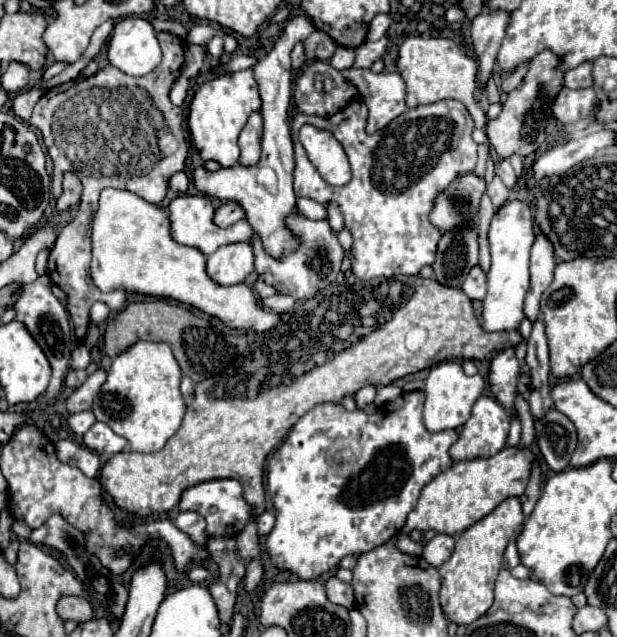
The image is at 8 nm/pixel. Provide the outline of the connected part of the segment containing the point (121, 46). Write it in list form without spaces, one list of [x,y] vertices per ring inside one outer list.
[[[145,17],[115,23],[109,39],[109,63],[127,75],[145,75],[159,65],[161,49],[153,25]]]

